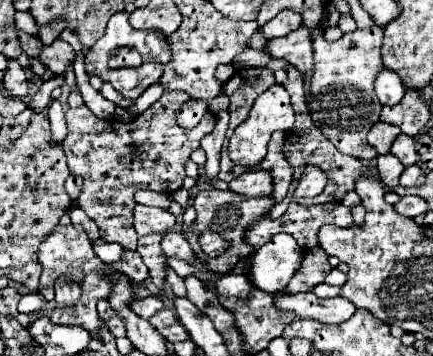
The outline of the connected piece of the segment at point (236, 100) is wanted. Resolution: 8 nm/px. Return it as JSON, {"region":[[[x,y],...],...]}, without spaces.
{"region":[[[241,68],[223,86],[231,100],[231,106],[229,106],[231,122],[227,128],[227,138],[249,116],[255,98],[265,90],[269,90],[273,84],[275,84],[275,78],[269,68]]]}

